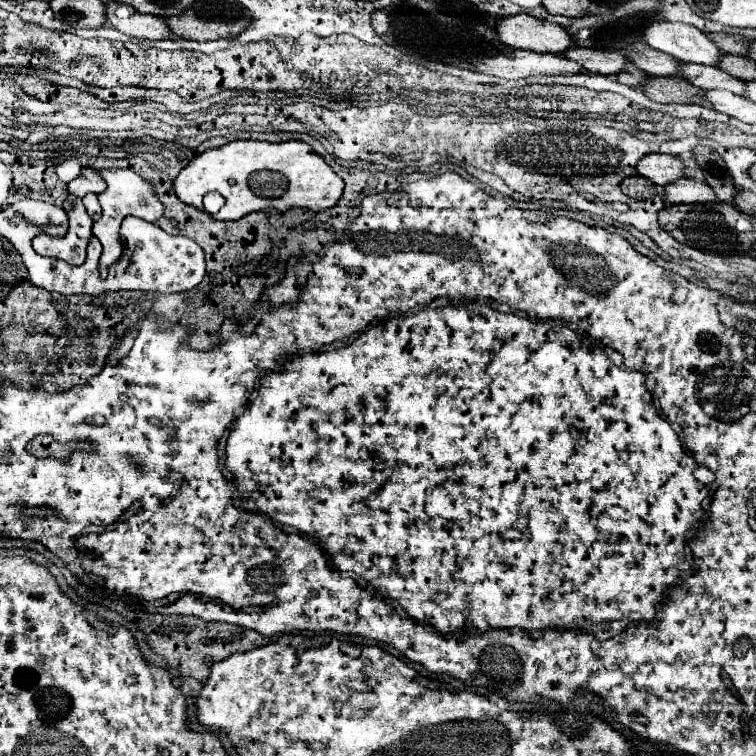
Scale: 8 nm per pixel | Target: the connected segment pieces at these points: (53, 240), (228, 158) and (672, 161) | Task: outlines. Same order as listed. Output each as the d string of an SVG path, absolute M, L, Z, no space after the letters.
M38 235L34 241L34 251L44 257L58 257L58 237L52 235Z
M238 139L196 155L188 163L188 167L180 171L180 177L176 177L174 189L180 201L196 209L202 207L202 199L206 193L220 193L226 203L218 211L218 219L236 221L252 211L260 211L266 207L274 207L278 211L302 207L314 213L330 209L342 197L344 181L318 153L312 151L310 145L302 141L290 139L282 143L268 143Z
M662 153L644 155L640 159L640 165L636 165L636 171L638 171L638 175L646 177L654 185L668 185L668 183L684 177L682 161L674 155L662 155Z

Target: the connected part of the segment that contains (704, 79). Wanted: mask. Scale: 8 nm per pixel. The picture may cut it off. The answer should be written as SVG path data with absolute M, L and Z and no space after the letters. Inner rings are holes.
M680 63L680 77L684 77L686 81L690 81L692 85L700 87L700 89L726 89L732 91L736 95L744 95L744 81L730 77L728 73L724 73L718 67L710 67L710 65L698 65L698 63Z

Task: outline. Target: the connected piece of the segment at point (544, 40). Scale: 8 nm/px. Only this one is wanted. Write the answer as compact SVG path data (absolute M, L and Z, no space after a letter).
M526 13L498 19L496 33L504 45L536 53L562 53L572 45L572 37L564 27Z

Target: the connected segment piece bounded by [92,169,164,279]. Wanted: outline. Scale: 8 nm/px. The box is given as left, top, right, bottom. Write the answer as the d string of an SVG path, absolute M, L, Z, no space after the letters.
M116 169L114 175L106 175L106 189L104 189L104 193L98 195L98 201L102 205L102 217L94 223L92 231L94 231L94 237L98 237L102 241L102 247L104 247L104 253L100 257L100 276L105 279L108 275L108 265L116 263L122 255L122 241L120 241L120 235L118 235L122 219L128 217L128 215L136 215L136 207L148 207L148 221L154 223L162 217L164 205L156 197L156 191L152 189L152 183L144 177L140 177L132 169Z

